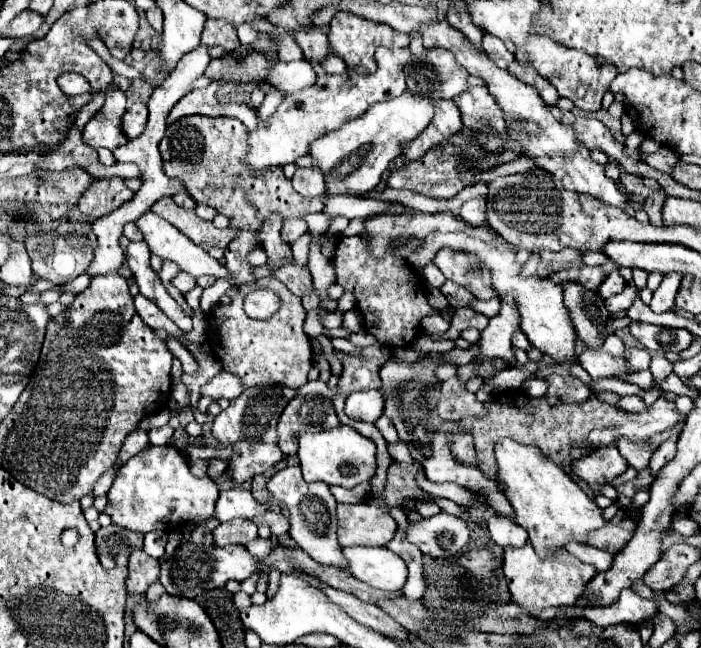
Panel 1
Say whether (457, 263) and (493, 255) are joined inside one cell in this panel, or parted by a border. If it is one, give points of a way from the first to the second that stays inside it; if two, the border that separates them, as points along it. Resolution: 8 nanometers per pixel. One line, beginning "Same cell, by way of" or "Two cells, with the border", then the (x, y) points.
Two cells, with the border (432, 261), (436, 254), (444, 248), (451, 248), (461, 253), (477, 256), (480, 262), (491, 272), (491, 283), (494, 290), (498, 293), (498, 297)

